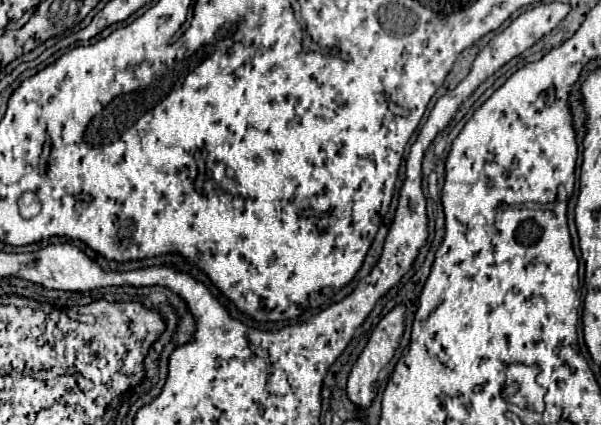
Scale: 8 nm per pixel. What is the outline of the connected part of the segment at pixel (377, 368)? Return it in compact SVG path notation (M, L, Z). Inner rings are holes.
M398 305L398 307L394 307L394 309L376 325L376 329L374 329L374 333L372 333L368 345L364 347L362 355L358 357L358 361L356 361L354 367L352 367L352 373L350 373L350 377L348 377L348 387L346 387L346 391L348 391L348 399L350 399L356 407L360 407L360 409L366 409L366 407L372 405L372 399L376 397L374 385L376 385L376 381L378 381L378 373L390 363L390 359L394 357L394 353L396 353L396 349L398 349L398 345L400 345L400 337L402 337L402 333L404 333L404 311L406 311L404 305Z

